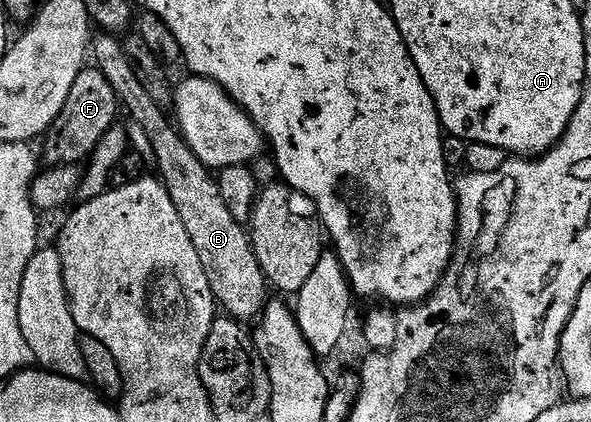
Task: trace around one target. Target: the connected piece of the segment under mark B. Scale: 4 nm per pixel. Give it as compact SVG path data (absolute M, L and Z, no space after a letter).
M94 35L91 40L91 56L97 59L94 60L96 68L105 75L107 82L111 82L120 107L129 111L128 119L138 123L147 134L155 150L156 173L165 185L167 194L171 194L171 202L175 202L175 210L179 218L183 218L183 226L195 245L195 251L199 253L199 262L203 262L203 274L207 274L214 301L220 307L221 304L225 307L226 317L238 322L256 321L270 299L271 288L255 258L253 242L246 225L235 222L223 203L216 175L207 165L199 162L199 158L195 158L166 109L151 102L139 78L135 78L133 67L125 54L124 43L116 35Z

